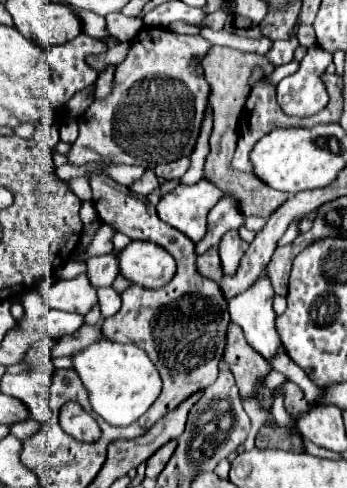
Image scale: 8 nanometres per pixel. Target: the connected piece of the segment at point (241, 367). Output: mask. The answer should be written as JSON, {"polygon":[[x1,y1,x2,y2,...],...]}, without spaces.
{"polygon":[[229,324,226,340,224,361,230,365,230,371,236,377,240,395,248,397,248,395,256,393,256,395,264,397,264,405,270,409,270,405,272,405,270,389,254,389,256,379,270,371,268,361,260,353,256,353,252,347,248,347,248,341,244,339,244,333,237,324]]}

